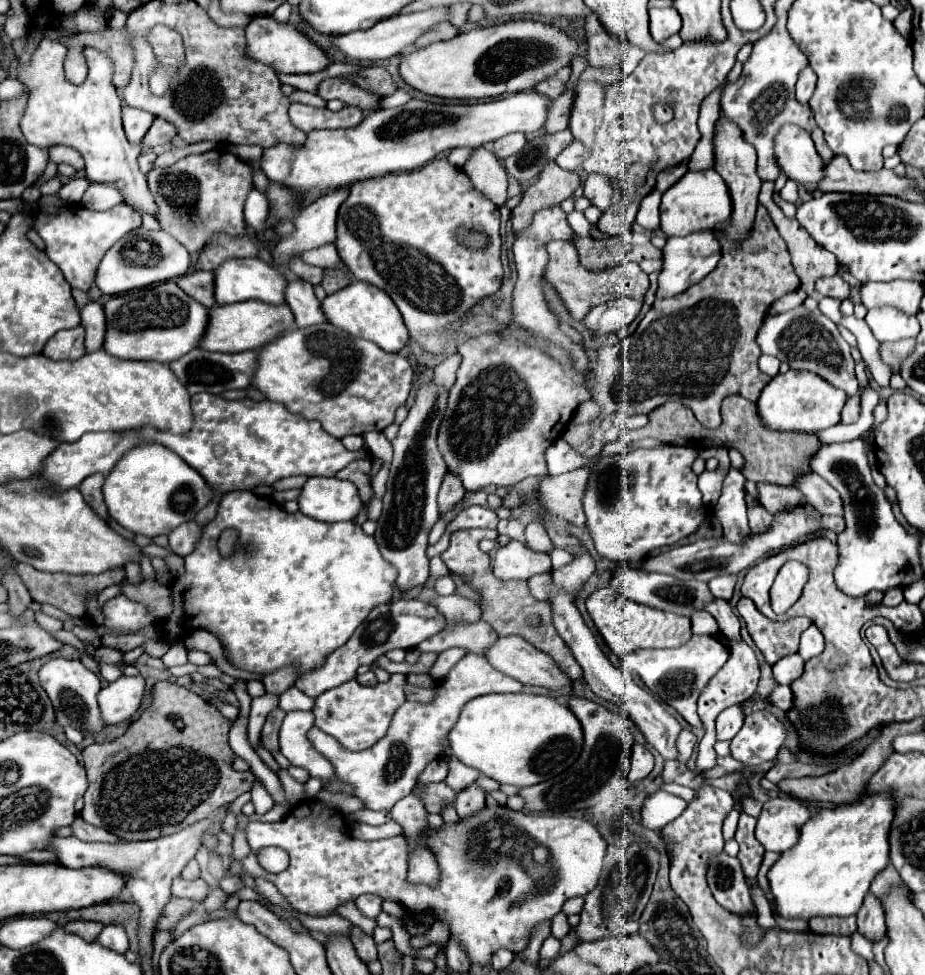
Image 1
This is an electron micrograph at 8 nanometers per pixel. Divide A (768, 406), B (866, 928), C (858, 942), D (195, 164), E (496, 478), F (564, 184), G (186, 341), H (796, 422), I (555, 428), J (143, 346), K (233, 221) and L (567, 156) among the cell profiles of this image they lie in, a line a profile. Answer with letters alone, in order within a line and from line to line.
A H
B
C
D K
E I
F
G J
L

